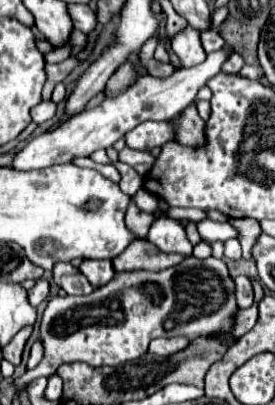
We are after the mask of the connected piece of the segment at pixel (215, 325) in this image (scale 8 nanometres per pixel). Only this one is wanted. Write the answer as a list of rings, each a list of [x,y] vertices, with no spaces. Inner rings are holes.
[[[188,257],[178,267],[170,267],[164,271],[132,271],[132,273],[116,273],[114,279],[94,289],[86,297],[52,297],[44,309],[44,319],[40,323],[40,341],[44,345],[44,357],[38,367],[26,371],[16,385],[26,385],[38,377],[50,377],[64,363],[82,361],[92,367],[104,365],[120,365],[132,359],[142,357],[148,351],[148,343],[156,337],[176,337],[186,335],[194,341],[200,335],[224,335],[230,333],[232,315],[238,309],[234,297],[234,281],[228,273],[228,267],[222,259],[196,259]]]

